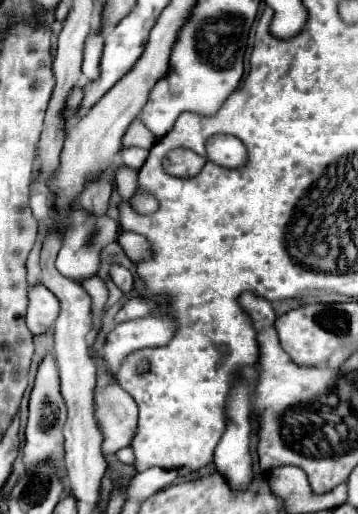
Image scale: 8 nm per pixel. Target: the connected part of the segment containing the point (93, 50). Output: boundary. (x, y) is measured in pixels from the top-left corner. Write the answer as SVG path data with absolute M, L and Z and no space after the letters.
M93 29L87 36L81 67L83 77L81 77L79 87L83 87L83 85L86 85L89 81L94 81L99 77L103 41L105 41L105 33L97 33L97 29Z

